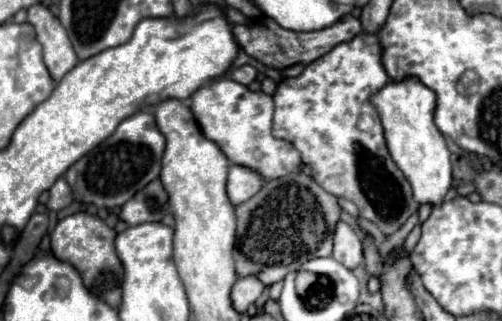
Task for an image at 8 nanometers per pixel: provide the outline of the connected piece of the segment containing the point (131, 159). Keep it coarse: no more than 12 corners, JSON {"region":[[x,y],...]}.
{"region":[[126,118],[66,172],[74,200],[108,210],[160,174],[166,138]]}

